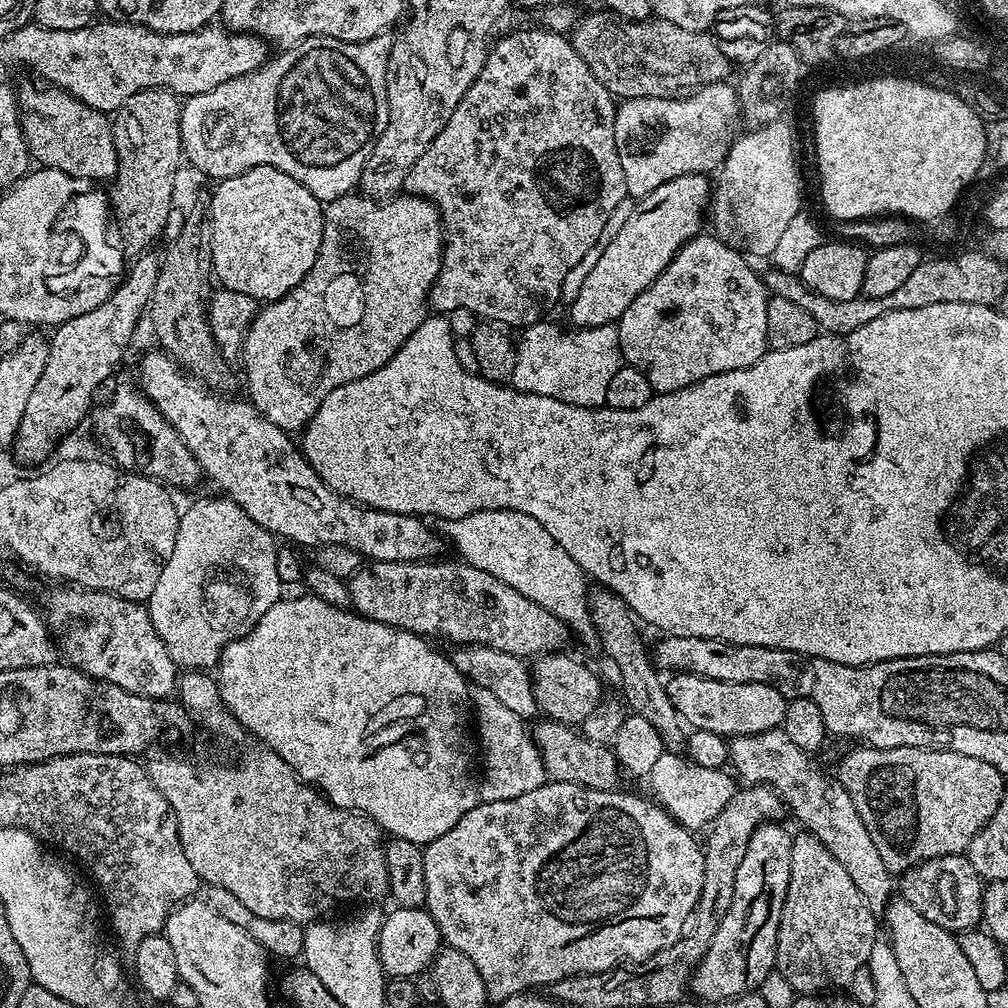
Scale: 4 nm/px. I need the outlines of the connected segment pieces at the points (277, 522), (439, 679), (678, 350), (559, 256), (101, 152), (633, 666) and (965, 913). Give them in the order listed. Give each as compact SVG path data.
M163 350L148 352L140 360L139 391L151 400L154 407L166 417L186 446L200 463L200 471L217 484L219 491L227 499L236 503L258 526L262 526L273 536L293 545L305 544L309 550L322 546L350 546L358 550L369 561L410 562L411 560L431 560L439 557L441 537L427 528L418 516L394 514L377 508L365 508L354 500L339 496L308 464L303 451L289 433L284 432L274 422L257 410L247 399L232 400L231 395L211 391L187 375L183 368Z
M303 594L304 596L296 596L293 600L281 598L278 603L270 608L261 620L254 626L254 630L250 630L242 638L238 638L234 642L227 644L223 654L220 656L220 663L215 669L214 676L220 686L220 697L225 706L232 711L234 718L243 726L260 743L265 744L267 748L272 748L289 766L296 771L297 776L301 780L308 781L309 784L315 786L324 795L327 800L334 806L345 808L351 812L358 812L361 816L367 816L373 820L375 824L379 824L381 829L389 837L397 840L409 840L421 846L434 842L434 838L442 838L442 834L446 834L446 830L450 830L450 826L454 826L454 822L458 822L458 818L462 818L462 814L466 814L470 810L474 810L478 803L478 748L474 743L474 732L470 727L470 685L460 671L452 665L451 659L447 655L444 656L440 652L435 652L431 648L429 641L423 636L415 636L413 632L407 632L401 628L395 628L389 624L382 622L374 622L368 620L365 616L357 614L348 608L335 608L330 606L330 602L322 602L322 598L311 594Z
M715 234L695 236L678 250L659 278L630 302L626 314L616 324L620 354L625 365L646 374L653 393L682 390L714 374L749 368L769 351L766 306L770 293L761 273L756 273L748 262L749 257L743 251L724 243Z
M520 28L509 36L504 36L491 45L486 62L474 78L470 90L458 102L458 110L454 110L452 121L434 138L430 150L414 162L414 170L406 178L404 188L413 196L423 196L435 204L440 212L440 222L444 226L444 253L438 278L428 295L431 307L437 313L447 314L454 310L470 310L478 318L495 322L509 329L523 330L530 324L539 324L555 304L561 303L560 291L562 282L582 258L586 258L590 246L600 243L602 229L610 222L610 214L628 196L626 190L626 174L622 174L622 162L618 158L618 146L614 138L614 118L617 101L611 92L590 74L590 66L582 62L578 50L574 50L571 39L563 32L551 32L549 28Z
M21 87L18 92L20 129L29 157L39 167L62 170L62 174L70 174L74 178L86 178L93 182L111 181L118 166L112 120L62 88L44 87L48 88Z
M596 586L588 593L588 609L595 639L600 639L605 654L616 663L616 668L620 671L621 678L624 679L625 697L623 696L623 699L626 701L627 707L635 715L646 718L646 722L650 722L650 726L654 726L654 730L658 730L664 747L669 753L683 753L690 731L688 723L674 706L665 681L664 684L660 681L661 673L658 671L649 649L647 647L644 649L644 640L640 637L641 625L628 609L628 604L609 588Z
M967 855L939 856L924 860L914 868L909 868L898 880L899 895L922 918L930 918L934 926L942 926L947 932L959 934L973 931L983 917L982 900L985 881L981 873L972 865Z

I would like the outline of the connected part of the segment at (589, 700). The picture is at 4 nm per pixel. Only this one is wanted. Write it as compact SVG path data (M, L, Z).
M563 651L541 654L531 661L530 675L537 709L547 719L559 720L569 726L579 726L583 720L594 714L596 705L605 699L606 692L600 680L584 664Z

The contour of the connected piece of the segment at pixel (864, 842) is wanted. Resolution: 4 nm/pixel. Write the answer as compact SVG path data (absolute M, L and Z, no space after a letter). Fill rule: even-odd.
M771 728L762 731L761 734L750 736L735 736L729 741L729 763L738 772L737 777L745 783L764 783L777 792L777 795L784 801L787 811L793 812L807 831L834 854L834 858L850 874L850 882L858 886L858 890L864 896L864 901L868 903L868 909L874 914L880 914L887 909L894 896L894 873L882 862L882 854L878 854L878 849L874 846L874 841L870 838L870 830L862 822L850 794L846 794L846 788L842 786L839 779L826 776L811 760L811 755L799 749L789 737L784 728Z

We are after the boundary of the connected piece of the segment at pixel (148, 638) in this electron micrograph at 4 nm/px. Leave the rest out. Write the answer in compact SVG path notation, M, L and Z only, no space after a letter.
M56 586L52 593L44 600L44 608L42 604L42 612L46 617L46 623L58 640L58 648L62 653L63 659L67 663L71 664L72 667L80 669L86 675L91 676L93 680L97 682L103 682L106 684L113 684L118 686L122 690L126 690L130 694L135 696L145 696L151 700L163 701L164 696L168 696L177 691L178 688L178 666L174 662L174 658L170 658L170 650L166 650L166 646L162 642L162 638L158 634L158 630L154 628L154 622L150 620L150 614L148 613L147 607L143 603L137 602L135 600L127 600L121 596L115 596L109 592L94 592L91 588L78 588L75 586Z

